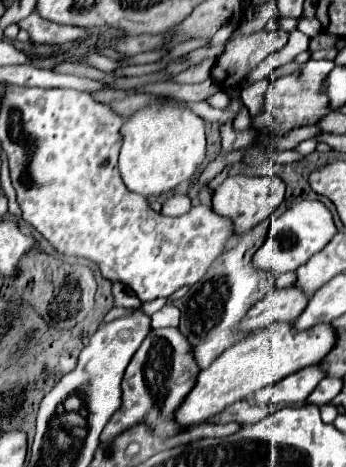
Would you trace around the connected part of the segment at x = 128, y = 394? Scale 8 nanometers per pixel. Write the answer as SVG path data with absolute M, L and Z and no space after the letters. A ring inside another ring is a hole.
M176 327L152 329L150 335L146 335L142 347L134 353L134 359L126 367L122 379L122 407L112 415L110 423L102 431L100 441L104 445L110 443L114 435L130 429L140 421L150 423L158 437L172 437L178 433L178 425L172 421L172 415L188 391L194 387L198 375L198 367L190 357L190 349L190 343ZM184 373L188 373L188 379L182 381Z

